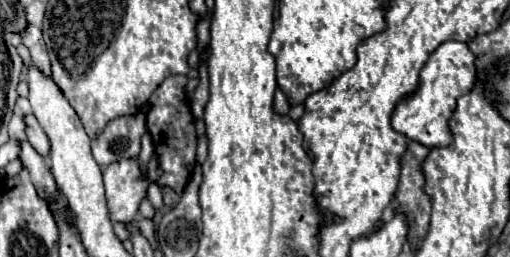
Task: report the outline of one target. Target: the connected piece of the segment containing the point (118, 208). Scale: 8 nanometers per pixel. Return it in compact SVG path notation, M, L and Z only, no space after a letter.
M131 158L109 164L103 172L103 180L111 220L133 220L137 216L141 200L147 198L147 188L151 184L151 180L147 180L147 172L143 172L139 166L139 160Z

